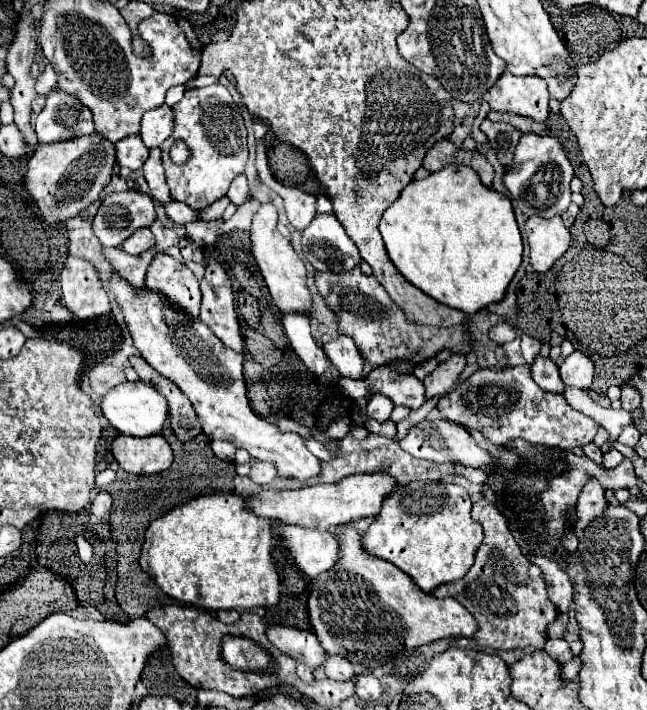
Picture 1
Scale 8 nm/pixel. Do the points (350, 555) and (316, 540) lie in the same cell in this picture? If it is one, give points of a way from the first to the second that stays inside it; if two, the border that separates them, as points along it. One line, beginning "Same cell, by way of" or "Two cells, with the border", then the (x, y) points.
Two cells, with the border (312, 578), (332, 569), (337, 564), (337, 561), (340, 560), (339, 542), (333, 532)

